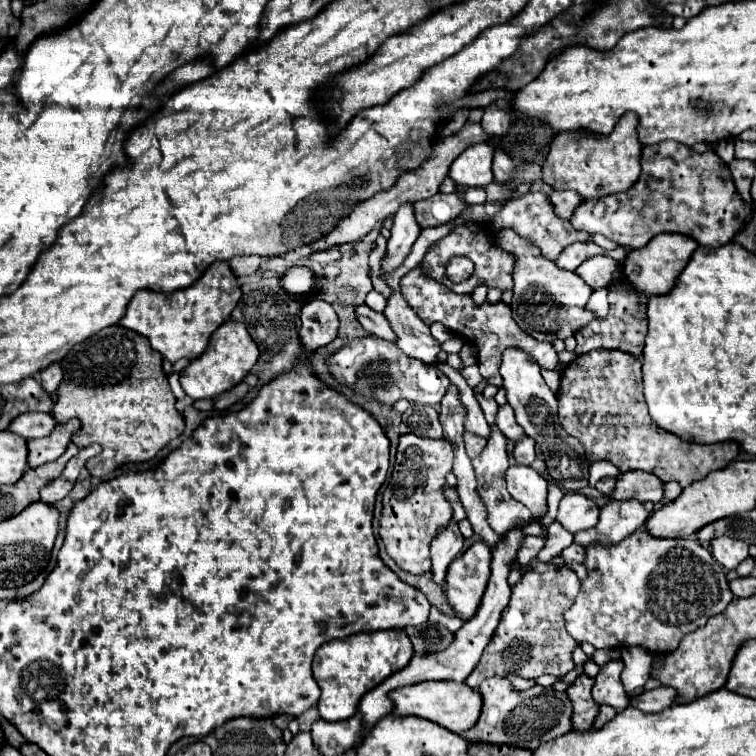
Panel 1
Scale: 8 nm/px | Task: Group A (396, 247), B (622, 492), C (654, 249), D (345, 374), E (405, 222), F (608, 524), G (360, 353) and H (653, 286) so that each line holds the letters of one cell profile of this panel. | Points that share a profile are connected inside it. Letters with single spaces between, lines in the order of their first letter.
A E
B
C H
D G
F

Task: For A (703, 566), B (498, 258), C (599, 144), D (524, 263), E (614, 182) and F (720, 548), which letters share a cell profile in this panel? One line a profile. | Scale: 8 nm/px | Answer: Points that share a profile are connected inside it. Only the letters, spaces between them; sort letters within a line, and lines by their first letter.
A
B
C E
D
F

